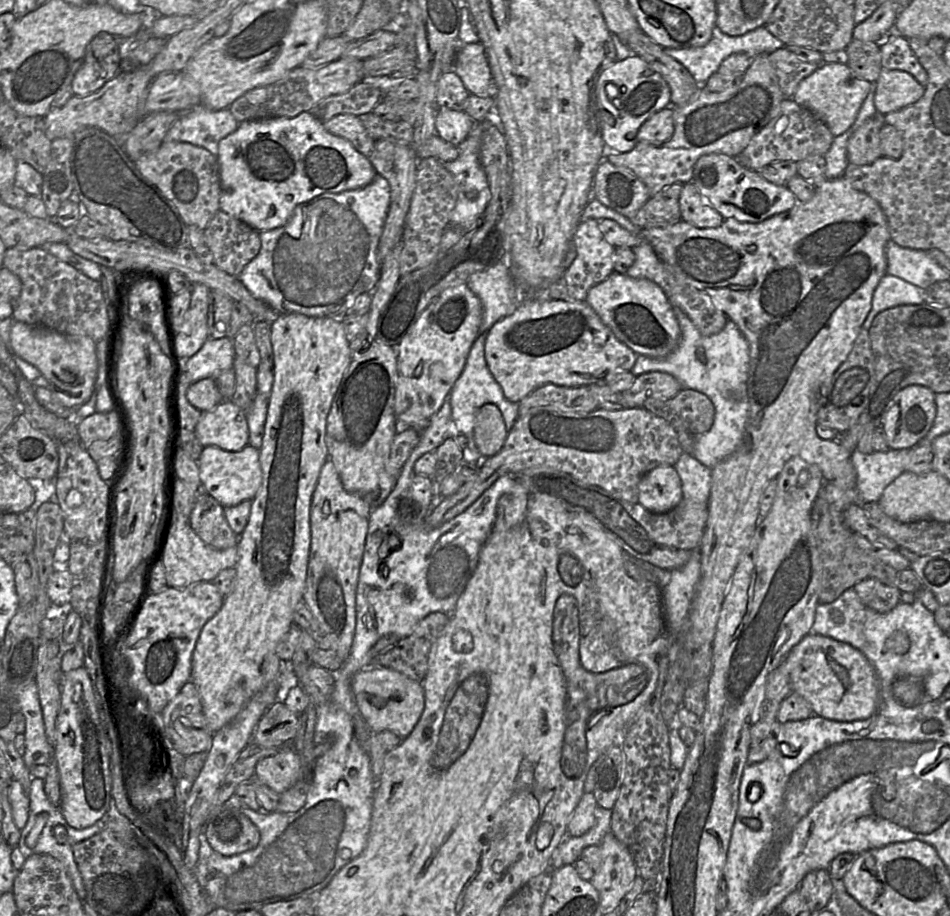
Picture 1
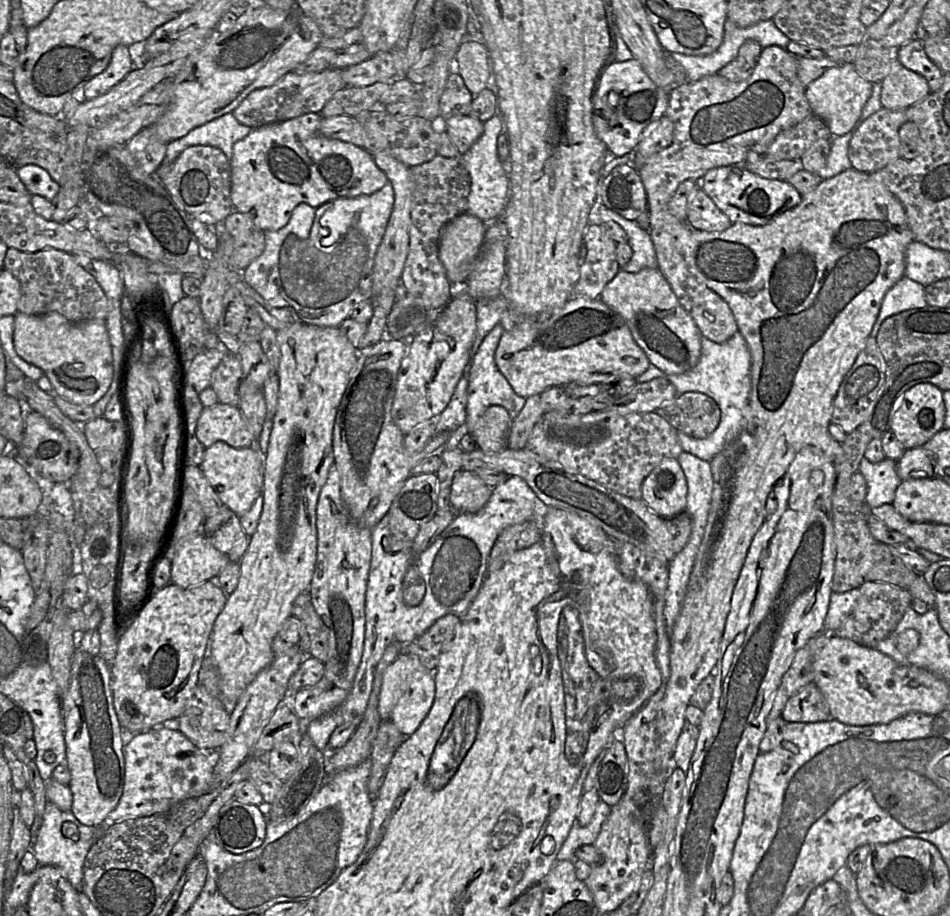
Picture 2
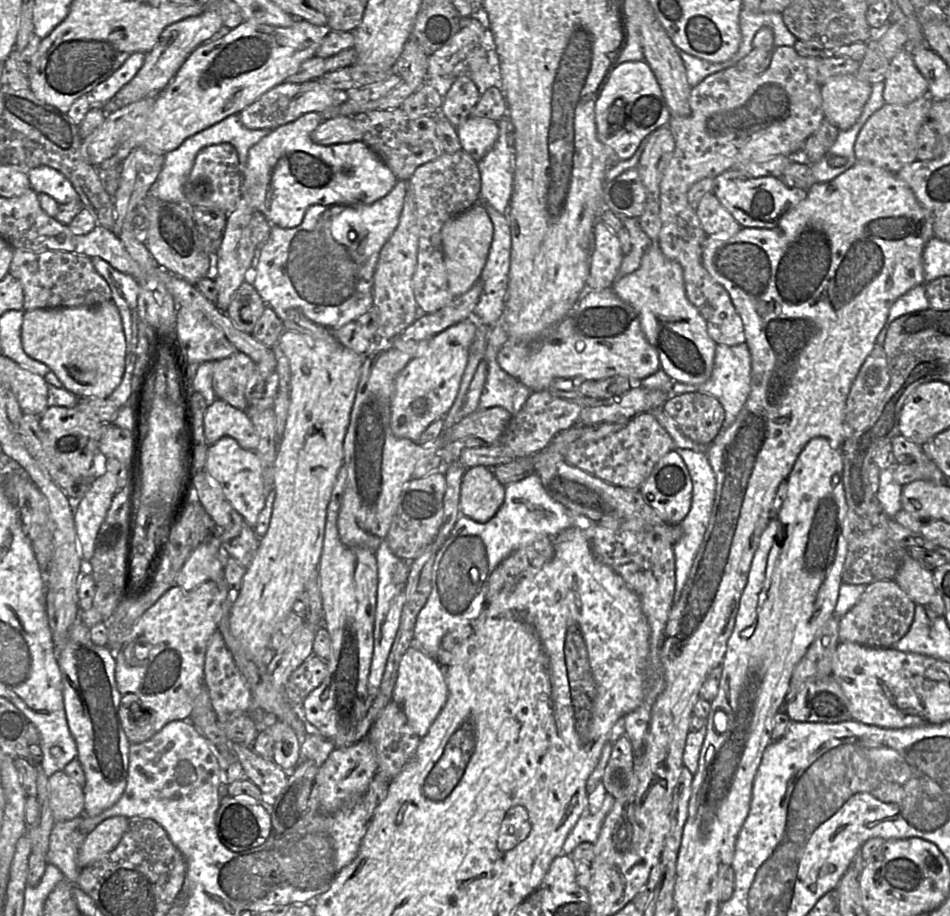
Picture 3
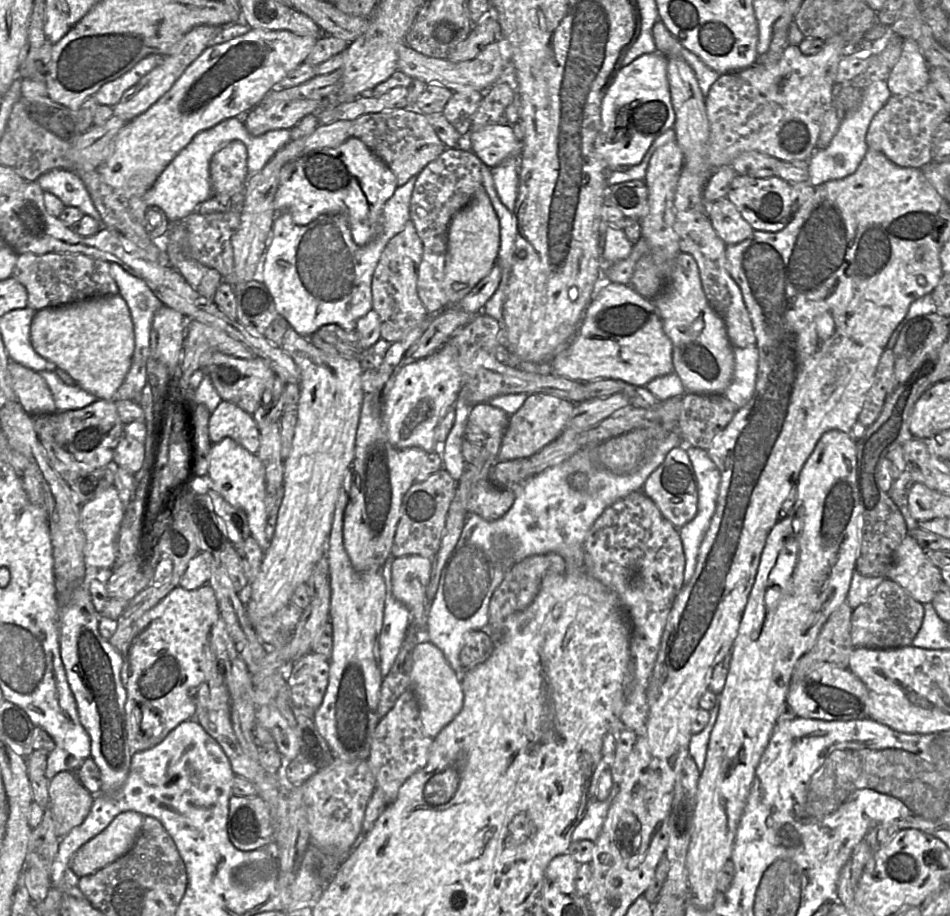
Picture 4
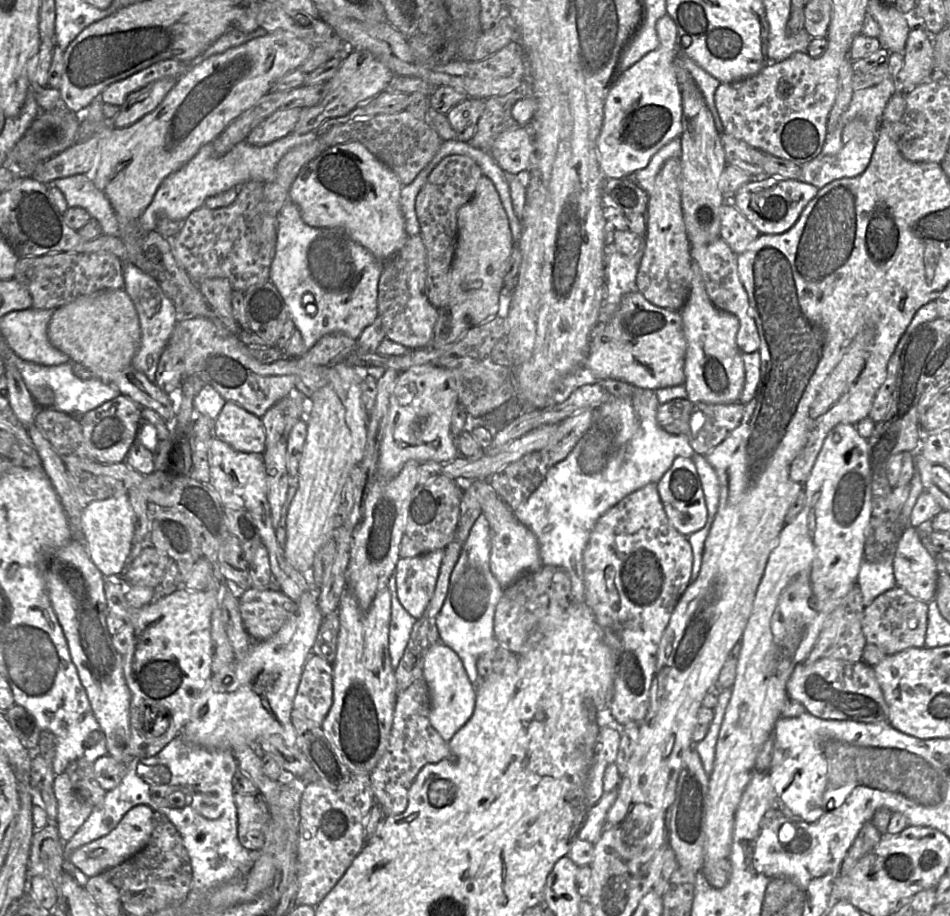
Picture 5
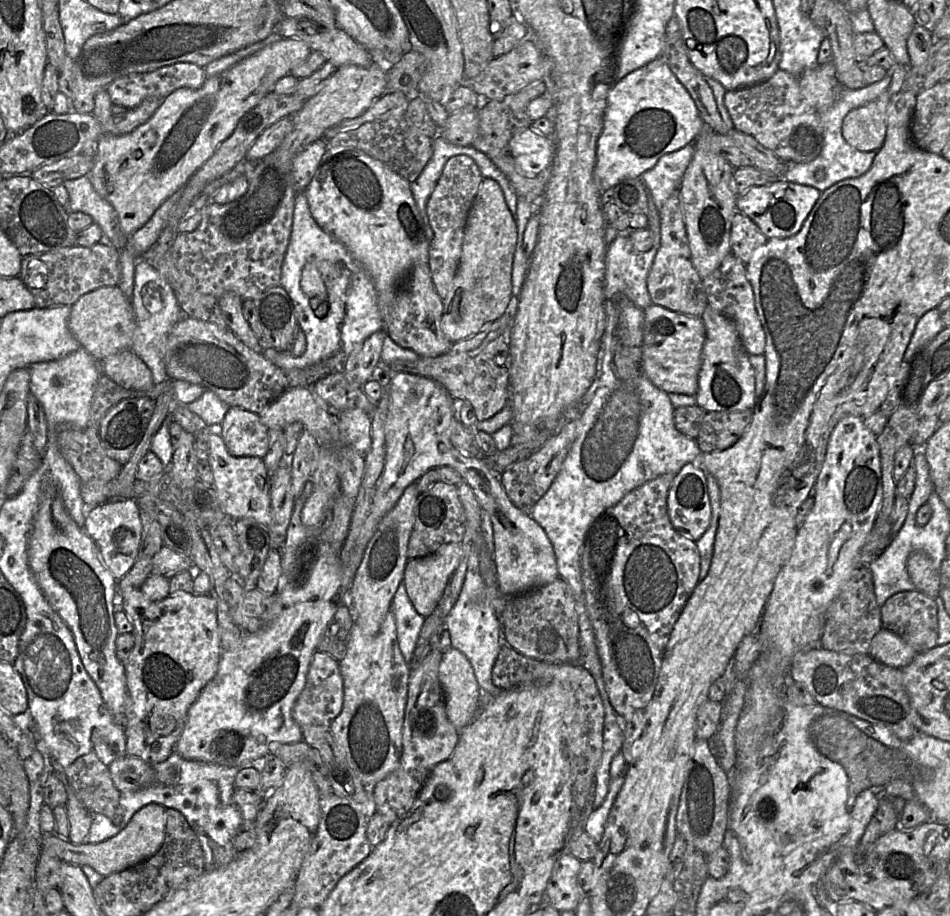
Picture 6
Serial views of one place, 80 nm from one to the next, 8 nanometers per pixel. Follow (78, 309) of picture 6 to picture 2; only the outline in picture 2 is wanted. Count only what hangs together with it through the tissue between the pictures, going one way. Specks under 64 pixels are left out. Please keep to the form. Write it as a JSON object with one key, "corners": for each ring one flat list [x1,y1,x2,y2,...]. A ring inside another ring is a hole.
{"corners":[[51,312,41,315,16,313,13,343,17,354,39,367,53,386,55,394,79,405,94,405,110,389,116,375,116,387,121,377,121,361,115,372,112,346,106,322,92,319,71,322,63,315]]}

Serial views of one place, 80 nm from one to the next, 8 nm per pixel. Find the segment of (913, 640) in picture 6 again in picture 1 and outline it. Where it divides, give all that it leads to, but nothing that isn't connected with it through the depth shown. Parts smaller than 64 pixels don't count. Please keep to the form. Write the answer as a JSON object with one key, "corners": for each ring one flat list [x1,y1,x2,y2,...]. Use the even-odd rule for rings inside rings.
{"corners":[[876,578,861,580,853,588,865,606,879,613,889,612,901,602,901,590]]}

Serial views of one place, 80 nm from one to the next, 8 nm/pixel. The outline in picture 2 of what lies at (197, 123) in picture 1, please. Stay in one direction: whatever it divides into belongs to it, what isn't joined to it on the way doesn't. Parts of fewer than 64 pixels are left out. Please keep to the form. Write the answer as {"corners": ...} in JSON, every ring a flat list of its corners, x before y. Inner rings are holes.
{"corners":[[227,113,204,125,194,128,187,135,166,144,166,156,162,165,170,165,190,146,208,145,219,148,230,159,233,145,244,139,253,128,241,124,233,115]]}

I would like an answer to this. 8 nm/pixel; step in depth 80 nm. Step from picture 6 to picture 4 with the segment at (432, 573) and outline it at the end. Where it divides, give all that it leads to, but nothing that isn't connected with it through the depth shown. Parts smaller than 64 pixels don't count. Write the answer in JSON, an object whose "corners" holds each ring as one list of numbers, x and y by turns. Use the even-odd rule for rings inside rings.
{"corners":[[409,555,392,558,391,561,394,597,409,611,424,604,431,580,433,558]]}

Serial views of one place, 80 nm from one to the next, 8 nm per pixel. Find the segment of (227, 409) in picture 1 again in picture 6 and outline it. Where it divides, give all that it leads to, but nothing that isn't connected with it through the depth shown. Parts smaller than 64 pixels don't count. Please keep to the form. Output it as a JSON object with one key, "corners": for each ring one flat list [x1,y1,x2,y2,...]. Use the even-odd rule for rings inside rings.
{"corners":[[230,406,219,426,219,434,234,456,264,458,267,454,269,429,262,423,259,414]]}

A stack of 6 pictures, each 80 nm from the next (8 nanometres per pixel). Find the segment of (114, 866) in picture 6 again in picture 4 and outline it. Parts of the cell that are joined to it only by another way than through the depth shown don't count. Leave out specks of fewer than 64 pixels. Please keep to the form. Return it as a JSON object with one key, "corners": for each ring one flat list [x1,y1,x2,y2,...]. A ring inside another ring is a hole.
{"corners":[[134,811,118,814,102,832,91,838,74,853,71,859,74,874,78,877,93,874,125,855,134,845,143,820,144,816]]}

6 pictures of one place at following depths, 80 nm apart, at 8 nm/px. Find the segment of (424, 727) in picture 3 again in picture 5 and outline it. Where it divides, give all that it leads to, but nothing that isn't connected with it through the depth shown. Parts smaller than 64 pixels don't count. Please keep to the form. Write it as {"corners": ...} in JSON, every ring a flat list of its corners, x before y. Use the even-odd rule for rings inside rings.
{"corners":[[434,643,427,650,423,660,423,679,431,698,430,722,441,737,449,741,473,715,477,686,470,681,458,654,443,643]]}

